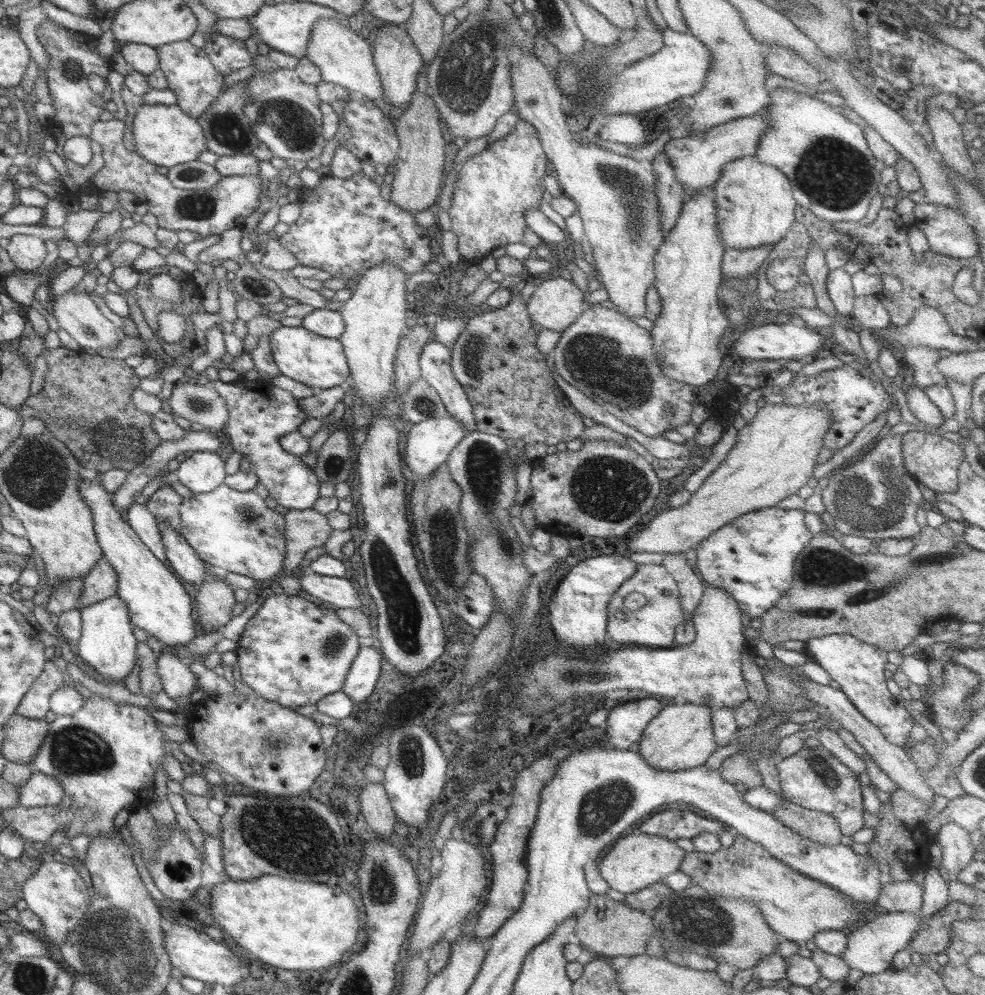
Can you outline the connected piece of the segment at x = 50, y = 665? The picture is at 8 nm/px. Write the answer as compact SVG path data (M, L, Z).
M48 659L45 662L45 666L42 670L42 674L38 676L34 683L31 685L30 690L26 692L26 695L22 698L16 713L23 717L30 717L31 719L44 719L46 714L49 712L49 699L50 696L57 692L60 688L65 686L64 676L62 672L58 669L54 661Z

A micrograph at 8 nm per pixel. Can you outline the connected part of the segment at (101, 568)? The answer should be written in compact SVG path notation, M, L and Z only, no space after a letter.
M101 559L92 571L83 578L83 590L79 595L77 609L82 611L87 606L114 597L117 592L117 577L114 570Z

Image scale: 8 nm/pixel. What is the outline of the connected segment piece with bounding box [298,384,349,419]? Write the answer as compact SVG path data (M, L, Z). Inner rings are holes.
M344 384L334 388L314 390L314 395L298 399L298 406L306 412L308 418L323 419L330 415L338 402L347 400L348 392Z

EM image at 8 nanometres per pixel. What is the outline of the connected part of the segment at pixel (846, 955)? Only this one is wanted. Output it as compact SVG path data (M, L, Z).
M883 912L867 925L857 928L848 934L846 951L842 951L842 960L846 962L849 970L860 970L864 975L880 974L890 968L894 954L907 949L914 933L920 927L922 916L919 912Z

